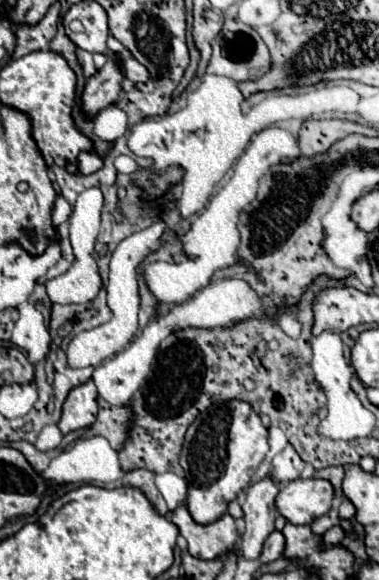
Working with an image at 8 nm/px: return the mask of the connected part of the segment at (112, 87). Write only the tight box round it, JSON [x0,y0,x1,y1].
[82,53,124,115]

